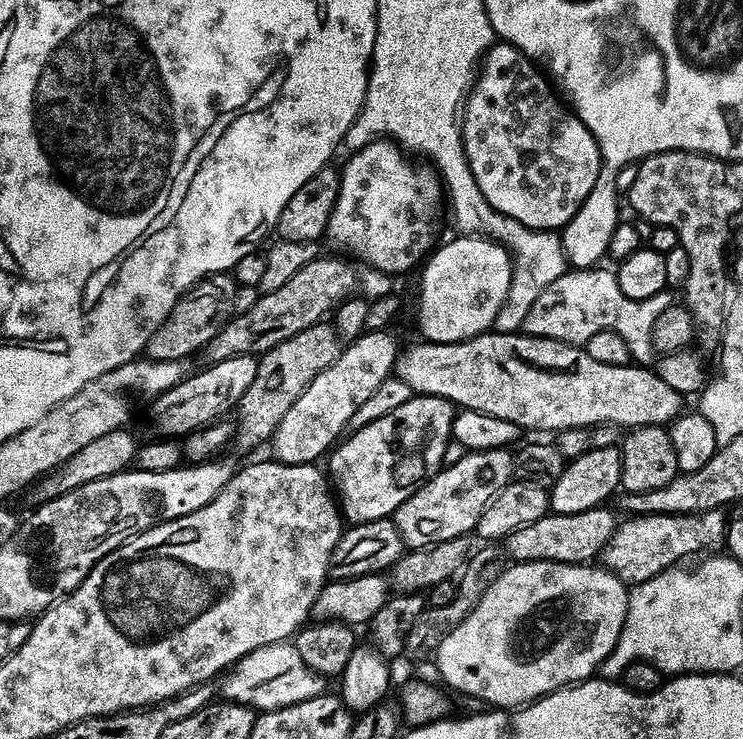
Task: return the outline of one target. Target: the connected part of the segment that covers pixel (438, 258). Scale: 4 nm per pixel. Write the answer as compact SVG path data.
M456 238L453 244L445 248L437 247L422 268L424 285L420 288L420 328L424 331L423 339L434 344L454 344L487 333L510 294L512 270L512 257L493 240Z

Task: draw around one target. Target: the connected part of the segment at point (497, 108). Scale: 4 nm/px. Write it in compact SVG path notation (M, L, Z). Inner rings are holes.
M497 42L492 45L492 49L488 51L488 55L479 65L476 83L473 84L471 92L468 93L468 99L462 109L462 131L466 158L470 162L470 170L474 174L474 178L478 182L478 190L482 190L482 194L486 196L486 202L490 202L490 206L494 210L498 210L498 214L502 214L506 218L514 218L514 222L522 222L522 226L527 228L535 228L545 232L563 230L582 210L583 203L594 191L594 184L600 175L602 163L600 144L594 138L594 134L590 134L588 127L578 119L575 112L566 107L565 101L557 95L554 88L554 93L552 93L551 87L553 88L553 85L550 83L549 77L537 65L533 64L523 52L519 52L513 44Z

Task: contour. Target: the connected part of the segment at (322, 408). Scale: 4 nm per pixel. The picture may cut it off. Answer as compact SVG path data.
M389 331L365 333L311 383L306 394L294 404L276 429L272 446L275 446L281 463L317 463L318 458L326 456L341 441L344 430L354 422L360 407L381 391L381 385L395 371L400 345L391 334Z

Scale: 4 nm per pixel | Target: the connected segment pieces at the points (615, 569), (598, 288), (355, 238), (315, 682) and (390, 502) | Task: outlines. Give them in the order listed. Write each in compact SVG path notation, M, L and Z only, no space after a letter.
M717 510L714 512L705 512L703 514L693 514L690 516L641 516L639 518L628 518L625 520L628 520L619 525L617 527L616 532L612 536L612 540L609 541L609 543L605 546L603 553L602 553L602 564L603 567L607 568L608 571L613 572L619 580L623 580L625 584L629 586L637 586L643 583L645 580L654 579L655 576L659 575L661 572L663 572L665 569L668 568L669 565L673 565L676 563L677 560L679 560L681 557L689 555L689 554L700 554L703 553L705 550L703 548L712 548L708 550L716 550L719 548L716 548L725 543L726 540L726 519L724 520L725 513L723 511Z
M602 269L570 270L556 280L530 310L525 333L536 338L586 346L600 333L618 332L629 345L633 361L643 367L651 367L656 360L654 326L662 313L676 304L676 298L668 290L650 299L628 298L622 293L616 272Z
M387 138L376 140L366 145L361 152L351 153L347 158L348 165L340 172L340 193L334 214L328 223L327 242L337 248L337 253L357 256L362 263L369 264L380 272L408 272L416 267L419 269L438 244L436 227L440 224L440 215L443 212L445 215L446 212L443 180L431 167L419 168L415 164L417 161L410 158L405 149Z
M295 643L267 644L244 656L227 673L223 699L229 704L245 704L257 713L280 711L295 704L306 703L325 691L325 681L312 672L302 660Z
M413 395L410 399L412 400L406 401L405 404L397 403L392 412L380 420L363 425L357 436L349 435L331 453L330 476L342 501L342 515L349 525L369 524L375 520L395 517L396 511L445 467L447 448L454 440L453 424L458 415L457 409L450 401L441 397Z

